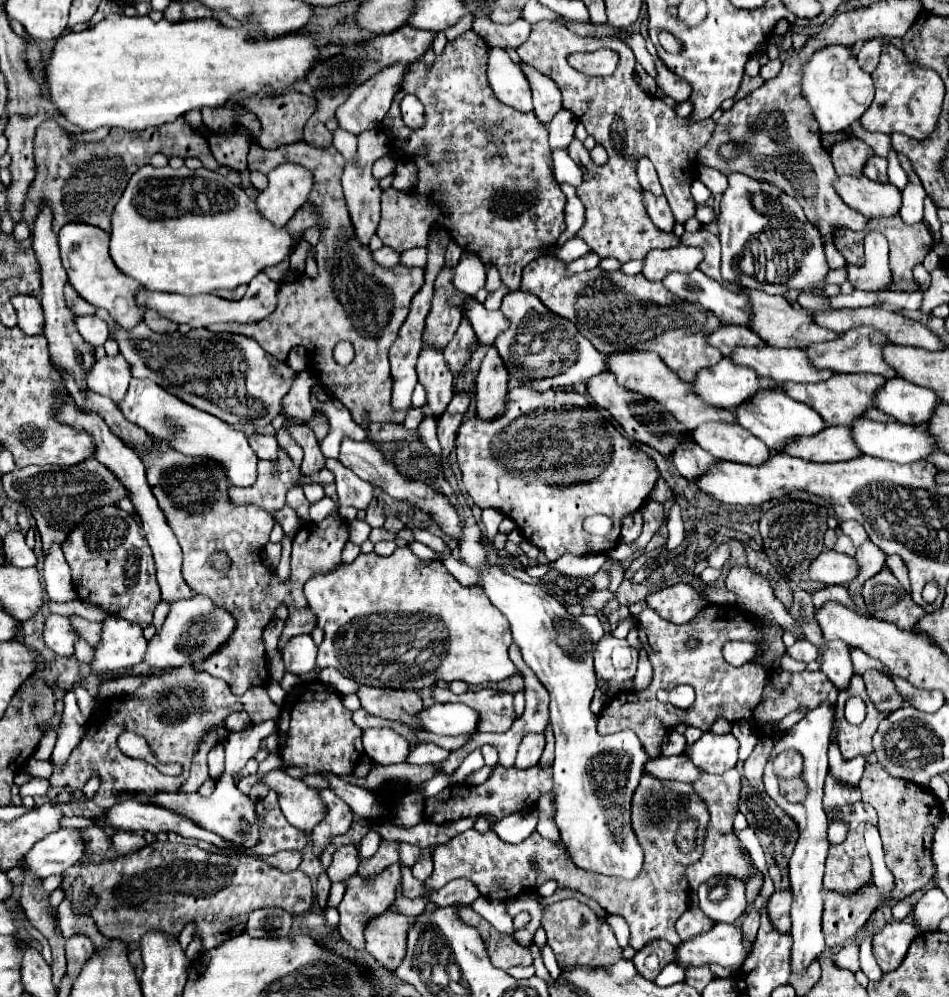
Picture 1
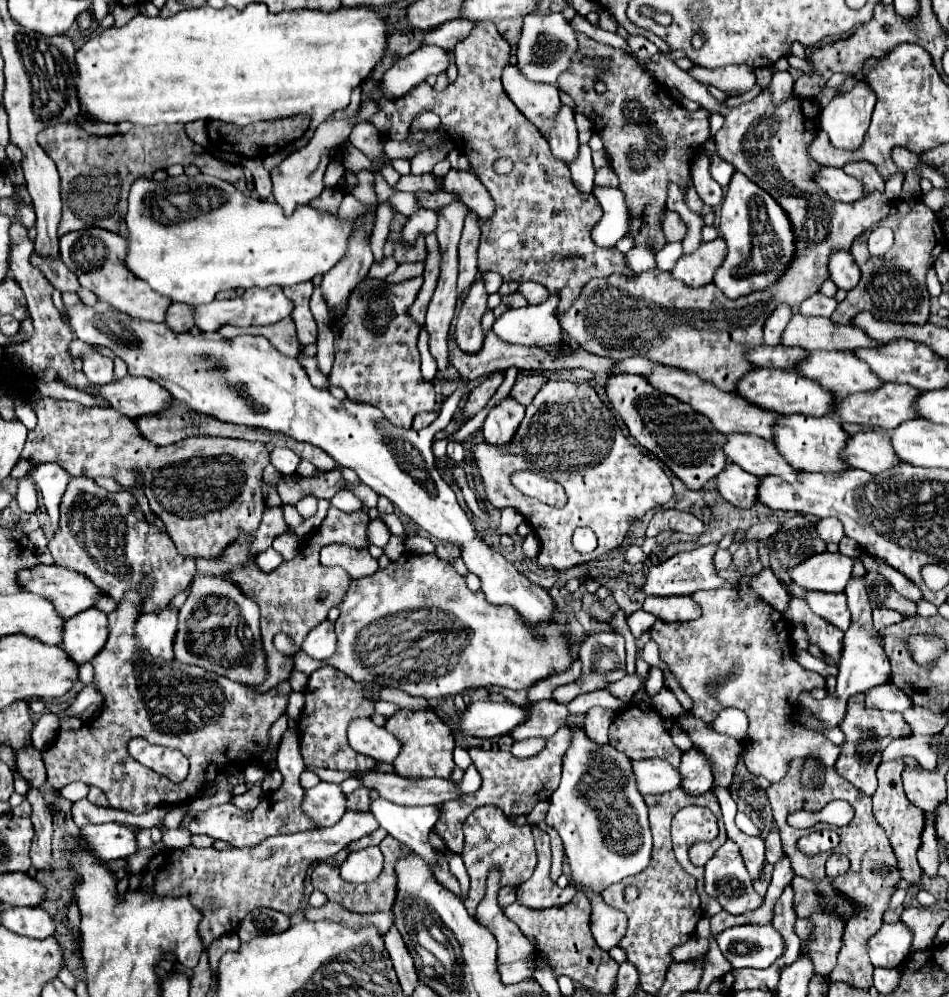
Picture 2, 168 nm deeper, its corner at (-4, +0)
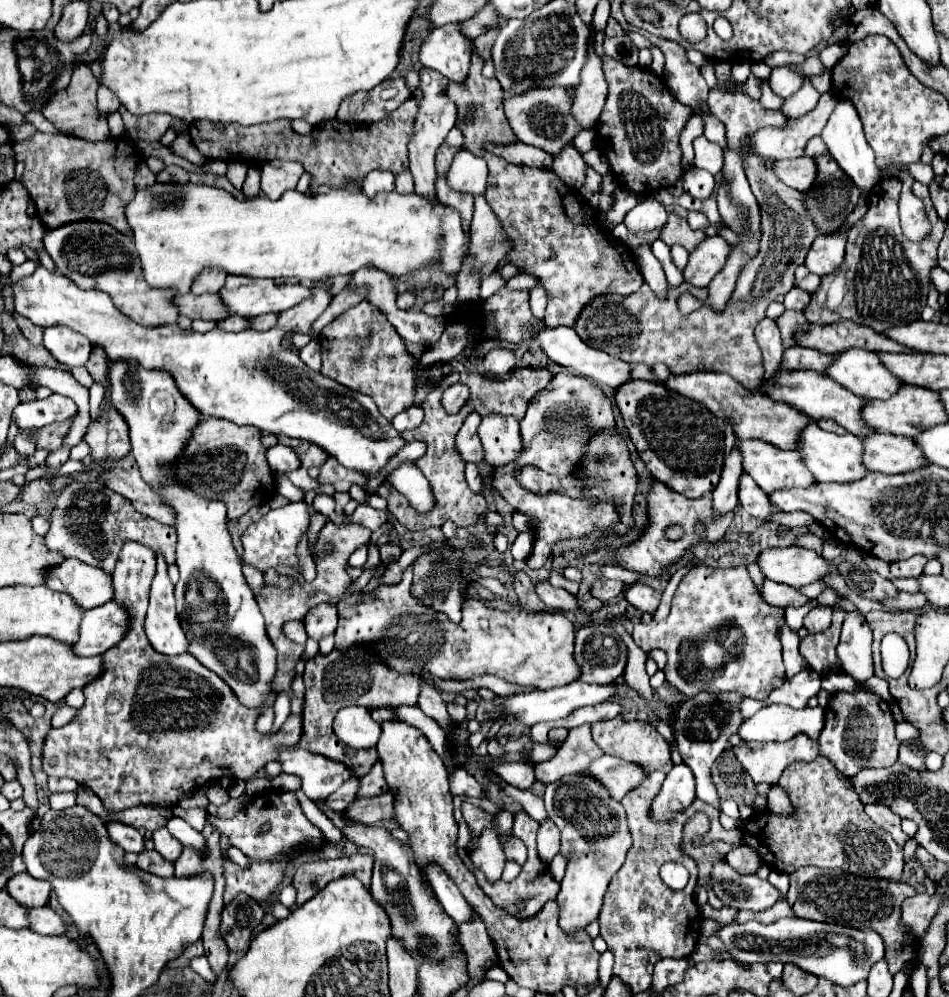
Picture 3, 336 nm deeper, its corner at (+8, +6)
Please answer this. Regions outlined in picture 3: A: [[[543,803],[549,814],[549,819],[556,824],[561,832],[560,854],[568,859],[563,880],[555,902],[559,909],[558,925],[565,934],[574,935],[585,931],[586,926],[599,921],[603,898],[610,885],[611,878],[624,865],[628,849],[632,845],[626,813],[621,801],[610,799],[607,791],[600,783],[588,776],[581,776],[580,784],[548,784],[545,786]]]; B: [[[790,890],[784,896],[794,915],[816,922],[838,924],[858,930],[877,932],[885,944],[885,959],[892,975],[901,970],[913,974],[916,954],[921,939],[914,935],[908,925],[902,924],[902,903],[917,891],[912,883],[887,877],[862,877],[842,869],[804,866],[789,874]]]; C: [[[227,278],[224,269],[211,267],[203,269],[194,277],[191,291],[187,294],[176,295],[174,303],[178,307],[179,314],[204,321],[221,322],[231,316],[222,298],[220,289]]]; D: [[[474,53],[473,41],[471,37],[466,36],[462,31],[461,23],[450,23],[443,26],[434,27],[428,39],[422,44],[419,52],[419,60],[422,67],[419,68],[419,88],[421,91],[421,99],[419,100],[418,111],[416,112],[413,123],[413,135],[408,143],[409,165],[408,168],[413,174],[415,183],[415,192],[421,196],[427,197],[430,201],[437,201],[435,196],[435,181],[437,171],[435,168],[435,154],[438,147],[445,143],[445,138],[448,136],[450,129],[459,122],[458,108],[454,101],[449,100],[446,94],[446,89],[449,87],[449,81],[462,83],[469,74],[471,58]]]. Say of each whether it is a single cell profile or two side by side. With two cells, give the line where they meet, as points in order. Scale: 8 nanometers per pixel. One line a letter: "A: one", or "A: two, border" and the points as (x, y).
A: one
B: one
C: two, border (190, 291), (196, 294), (206, 292), (217, 293)
D: two, border (422, 67), (426, 66), (439, 71), (448, 81)

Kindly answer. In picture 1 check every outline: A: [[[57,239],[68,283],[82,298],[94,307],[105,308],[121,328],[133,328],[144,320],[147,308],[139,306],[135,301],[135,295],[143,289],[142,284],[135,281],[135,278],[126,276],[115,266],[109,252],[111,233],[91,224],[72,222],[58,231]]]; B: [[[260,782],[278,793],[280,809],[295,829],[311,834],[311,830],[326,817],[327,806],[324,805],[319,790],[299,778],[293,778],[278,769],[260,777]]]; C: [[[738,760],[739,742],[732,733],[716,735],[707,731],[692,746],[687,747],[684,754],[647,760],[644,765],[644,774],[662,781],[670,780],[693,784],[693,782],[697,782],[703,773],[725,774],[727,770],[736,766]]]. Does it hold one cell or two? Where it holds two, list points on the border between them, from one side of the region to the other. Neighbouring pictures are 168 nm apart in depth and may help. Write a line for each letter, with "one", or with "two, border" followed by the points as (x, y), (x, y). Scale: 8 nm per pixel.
A: one
B: one
C: two, border (683, 754), (693, 763), (703, 772)

